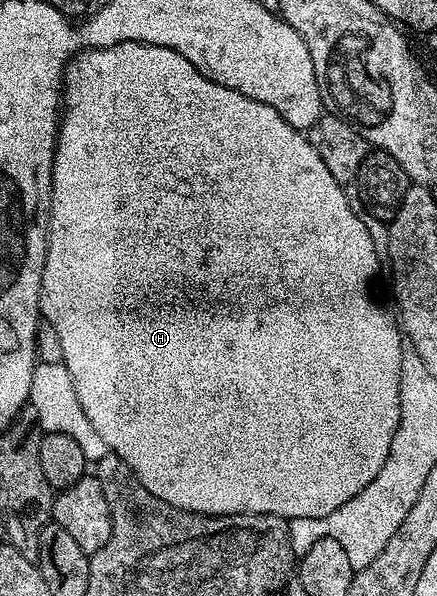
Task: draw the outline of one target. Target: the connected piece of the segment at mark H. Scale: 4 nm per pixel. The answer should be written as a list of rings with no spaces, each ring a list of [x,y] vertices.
[[[121,41],[121,42],[118,42],[118,43],[116,43],[116,44],[113,44],[113,45],[109,45],[109,46],[107,46],[107,48],[105,48],[105,49],[97,49],[97,48],[94,48],[94,47],[87,47],[87,48],[84,48],[84,49],[83,49],[83,50],[82,50],[82,51],[80,51],[80,52],[78,52],[78,53],[76,53],[76,54],[75,54],[75,56],[74,56],[74,57],[72,57],[72,58],[70,58],[70,60],[68,60],[68,62],[67,62],[67,67],[66,67],[66,70],[65,70],[65,84],[64,84],[64,85],[63,85],[63,86],[62,86],[62,89],[61,89],[61,120],[60,120],[60,123],[59,123],[59,138],[58,138],[58,139],[56,139],[56,140],[55,140],[55,158],[54,158],[54,159],[53,159],[53,171],[52,171],[52,172],[51,172],[51,209],[50,209],[50,212],[49,212],[49,216],[48,216],[48,217],[47,217],[47,258],[46,258],[46,259],[45,259],[45,267],[44,267],[44,268],[43,268],[43,278],[42,278],[42,279],[41,279],[41,291],[40,291],[40,292],[39,292],[39,308],[40,308],[40,310],[41,310],[41,317],[42,317],[42,320],[43,320],[43,321],[44,321],[44,322],[46,322],[46,324],[47,324],[47,321],[48,321],[48,323],[49,323],[49,324],[51,324],[51,329],[52,329],[52,331],[53,331],[53,332],[55,332],[55,337],[56,337],[56,339],[57,339],[57,340],[59,340],[59,349],[60,349],[60,351],[61,351],[61,352],[63,352],[63,354],[61,354],[61,360],[62,360],[62,362],[63,362],[63,366],[65,366],[65,367],[66,367],[66,368],[67,368],[67,370],[68,370],[68,371],[69,371],[69,375],[73,375],[73,387],[74,387],[74,388],[75,388],[75,390],[76,390],[76,391],[77,391],[77,399],[78,399],[78,400],[79,400],[79,402],[80,402],[80,403],[81,403],[81,407],[82,407],[82,408],[83,408],[83,410],[84,410],[84,411],[85,411],[85,415],[89,415],[89,423],[93,423],[93,428],[95,428],[95,429],[96,429],[96,431],[97,431],[97,435],[101,435],[101,439],[105,439],[105,443],[106,443],[106,444],[107,444],[107,447],[108,447],[108,450],[110,450],[110,452],[111,452],[111,453],[112,453],[112,454],[114,454],[114,453],[116,453],[116,455],[117,455],[117,456],[119,456],[119,457],[120,457],[120,459],[121,459],[121,460],[123,460],[123,461],[124,461],[124,463],[125,463],[125,464],[127,464],[127,465],[128,465],[128,467],[129,467],[129,468],[131,468],[131,473],[132,473],[132,475],[133,475],[133,476],[135,476],[135,477],[136,477],[136,479],[137,479],[137,480],[139,480],[139,481],[140,481],[140,483],[141,483],[141,484],[143,484],[143,487],[141,487],[141,489],[142,489],[142,492],[143,492],[143,493],[152,493],[152,494],[153,494],[153,495],[154,495],[154,497],[156,497],[156,498],[157,498],[157,499],[161,499],[161,500],[162,500],[162,501],[164,501],[164,502],[165,502],[165,503],[169,503],[169,504],[170,504],[170,505],[172,505],[172,506],[173,506],[173,507],[177,507],[177,508],[178,508],[178,509],[188,509],[188,510],[189,510],[189,511],[193,511],[193,512],[194,512],[194,513],[208,513],[208,514],[209,514],[209,516],[211,516],[211,517],[228,517],[228,516],[229,516],[229,515],[237,515],[237,514],[238,514],[238,513],[246,513],[246,514],[248,514],[248,515],[250,515],[250,514],[252,514],[252,513],[267,513],[267,514],[269,514],[269,515],[277,515],[277,516],[278,516],[278,517],[282,517],[282,518],[284,518],[284,519],[290,519],[290,518],[293,518],[293,517],[327,517],[327,516],[329,516],[329,515],[330,515],[330,514],[331,514],[331,513],[332,513],[332,512],[333,512],[333,511],[337,511],[337,507],[341,507],[341,506],[342,506],[342,505],[344,505],[344,504],[345,504],[345,503],[349,503],[349,499],[353,499],[353,498],[354,498],[354,497],[355,497],[355,496],[356,496],[356,495],[357,495],[357,494],[359,494],[359,493],[360,493],[360,491],[361,491],[361,490],[363,490],[363,489],[364,489],[364,488],[365,488],[365,487],[369,487],[369,483],[373,483],[373,479],[377,479],[377,471],[381,471],[381,467],[382,467],[382,466],[383,466],[383,464],[384,464],[384,463],[385,463],[385,459],[386,459],[386,458],[387,458],[387,456],[388,456],[388,455],[389,455],[389,447],[390,447],[390,446],[391,446],[391,444],[392,444],[392,443],[393,443],[393,435],[394,435],[394,434],[395,434],[395,432],[396,432],[396,431],[397,431],[397,427],[398,427],[398,426],[399,426],[399,420],[400,420],[400,419],[401,419],[401,359],[402,359],[402,358],[403,358],[403,342],[404,342],[404,340],[405,340],[405,337],[404,337],[404,334],[403,334],[403,333],[402,333],[402,332],[401,332],[401,325],[400,325],[400,322],[399,322],[399,321],[398,321],[398,320],[397,320],[397,317],[396,317],[396,314],[395,314],[395,313],[394,313],[394,312],[392,312],[392,310],[391,310],[391,309],[390,309],[390,308],[388,308],[388,309],[389,309],[389,310],[387,310],[387,309],[386,309],[386,307],[385,307],[385,306],[383,306],[383,305],[382,305],[382,303],[381,303],[381,302],[379,302],[379,301],[378,301],[378,299],[377,299],[377,298],[375,298],[375,280],[377,280],[377,279],[378,279],[378,277],[379,277],[379,257],[380,257],[380,261],[381,261],[381,249],[380,249],[380,246],[379,246],[379,249],[378,249],[378,247],[377,247],[377,246],[375,246],[375,241],[374,241],[374,239],[373,239],[373,238],[371,238],[371,233],[370,233],[370,231],[369,231],[369,230],[367,230],[367,225],[368,225],[368,222],[367,222],[367,221],[366,221],[366,220],[364,220],[364,218],[363,218],[363,217],[362,217],[362,216],[360,216],[360,214],[359,214],[359,213],[358,213],[358,212],[356,212],[356,213],[357,213],[357,214],[355,214],[355,213],[354,213],[354,211],[353,211],[353,210],[351,210],[351,205],[350,205],[350,203],[349,203],[349,202],[347,202],[347,193],[348,193],[348,190],[347,190],[347,189],[346,189],[346,188],[344,188],[344,186],[342,186],[342,185],[340,185],[340,184],[339,184],[339,181],[338,181],[338,180],[337,180],[337,179],[333,179],[333,175],[329,175],[329,167],[325,167],[325,163],[324,163],[324,162],[323,162],[323,160],[322,160],[322,159],[321,159],[321,155],[317,155],[317,151],[316,151],[316,150],[315,150],[315,149],[314,149],[314,148],[313,148],[313,147],[312,147],[312,146],[311,146],[311,142],[310,142],[310,140],[309,140],[309,137],[308,137],[308,134],[307,134],[307,133],[306,133],[306,132],[303,132],[303,131],[300,131],[300,130],[297,130],[297,129],[295,129],[295,128],[293,128],[293,127],[292,127],[292,125],[291,125],[291,124],[290,124],[290,123],[289,123],[289,122],[287,122],[287,121],[286,121],[286,119],[285,119],[285,118],[284,118],[284,117],[283,117],[283,116],[282,116],[282,115],[280,115],[280,113],[278,113],[278,112],[277,112],[277,111],[273,111],[273,107],[269,107],[269,106],[268,106],[268,105],[266,105],[266,104],[265,104],[265,103],[261,103],[261,102],[260,102],[260,101],[258,101],[258,100],[257,100],[257,99],[249,99],[249,98],[248,98],[248,97],[246,97],[246,96],[245,96],[245,95],[241,95],[241,94],[240,94],[240,93],[238,93],[238,92],[237,92],[237,91],[233,91],[233,90],[232,90],[232,89],[230,89],[230,88],[229,88],[229,87],[225,87],[225,86],[224,86],[224,85],[219,85],[219,84],[217,84],[217,82],[216,82],[216,81],[211,81],[211,80],[209,80],[209,78],[208,78],[208,77],[206,77],[206,76],[205,76],[205,75],[204,75],[204,73],[202,73],[202,72],[201,72],[201,71],[197,71],[197,67],[196,67],[196,66],[195,66],[195,65],[194,65],[194,64],[193,64],[193,63],[189,63],[189,59],[188,59],[188,58],[187,58],[187,57],[183,57],[183,56],[181,56],[181,54],[179,54],[179,50],[178,50],[178,49],[170,49],[170,48],[169,48],[169,47],[161,47],[161,46],[160,46],[160,45],[157,45],[157,44],[154,44],[154,43],[144,43],[144,42],[142,42],[142,41]]]

